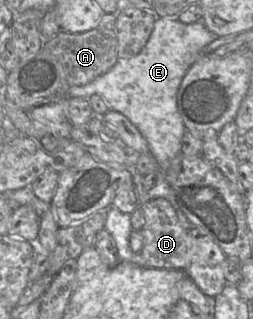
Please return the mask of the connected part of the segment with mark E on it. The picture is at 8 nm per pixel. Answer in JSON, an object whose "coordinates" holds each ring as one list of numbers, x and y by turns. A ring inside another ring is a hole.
{"coordinates":[[162,17,155,21,153,31,143,49,131,58,120,58,106,73,83,86,69,88,67,97,79,97,88,100,92,95,100,96,109,110,123,114,146,139,149,151,158,163,155,174,155,185,144,191,144,176,132,175,139,206,142,203,164,198,176,212,180,225,186,232,197,228,189,222,177,202,175,193,166,181,165,173,171,161,180,153,181,142,187,132,178,110,177,93,189,67,199,57,203,48,219,38,203,22,182,23,177,17]]}

